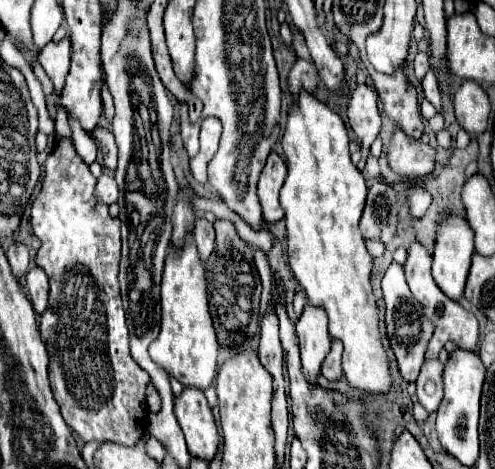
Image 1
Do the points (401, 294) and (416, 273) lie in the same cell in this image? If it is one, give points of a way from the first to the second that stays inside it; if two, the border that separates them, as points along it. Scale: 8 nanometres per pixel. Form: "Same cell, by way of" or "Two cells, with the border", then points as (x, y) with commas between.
Two cells, with the border (403, 265), (406, 280), (411, 288), (413, 297), (421, 303), (426, 318), (429, 318), (429, 321), (434, 325), (433, 336), (428, 342), (424, 360)

